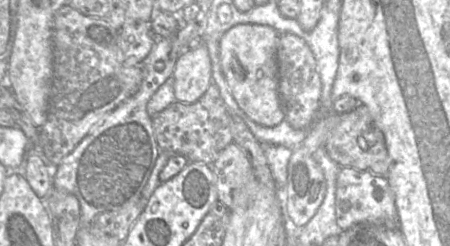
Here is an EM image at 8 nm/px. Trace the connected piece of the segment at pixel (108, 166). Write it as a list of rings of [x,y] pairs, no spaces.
[[[171,37],[157,38],[152,50],[141,63],[142,82],[138,91],[107,113],[53,171],[53,187],[73,194],[79,201],[80,227],[92,225],[101,213],[119,211],[141,198],[161,151],[154,134],[153,117],[147,112],[147,103],[167,78],[172,76],[178,57],[173,50]]]

